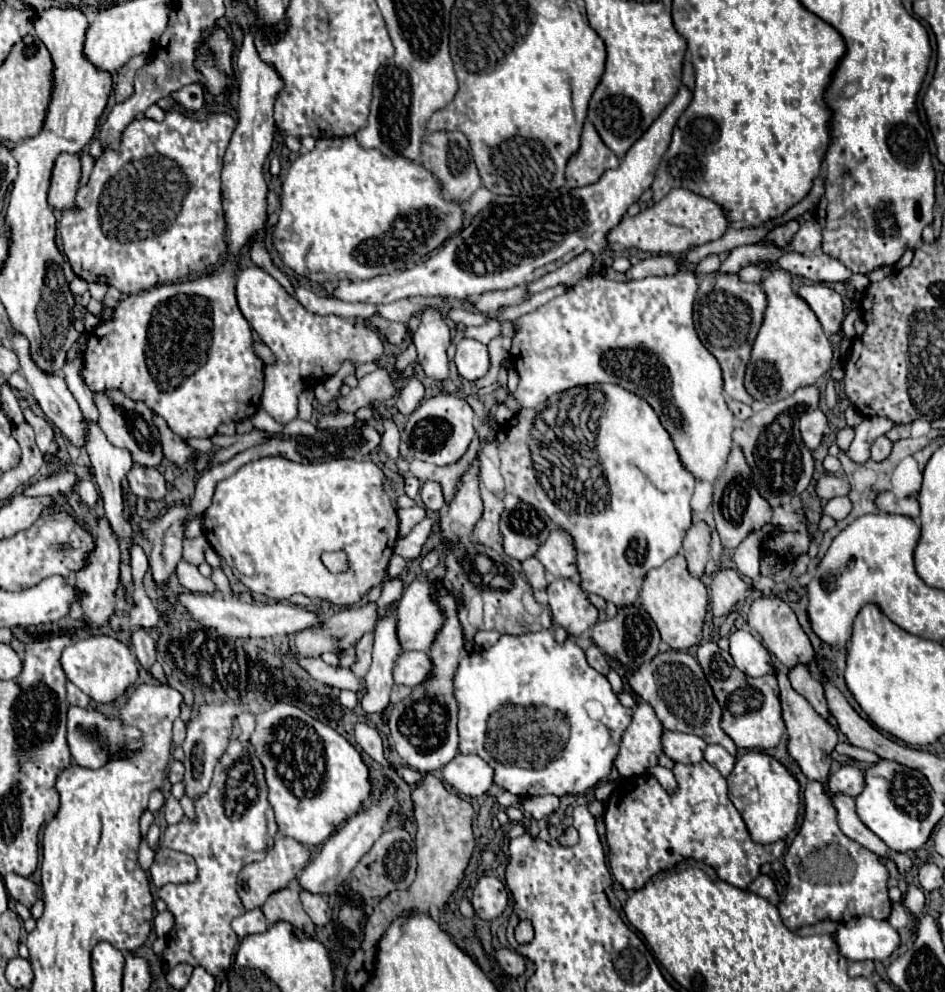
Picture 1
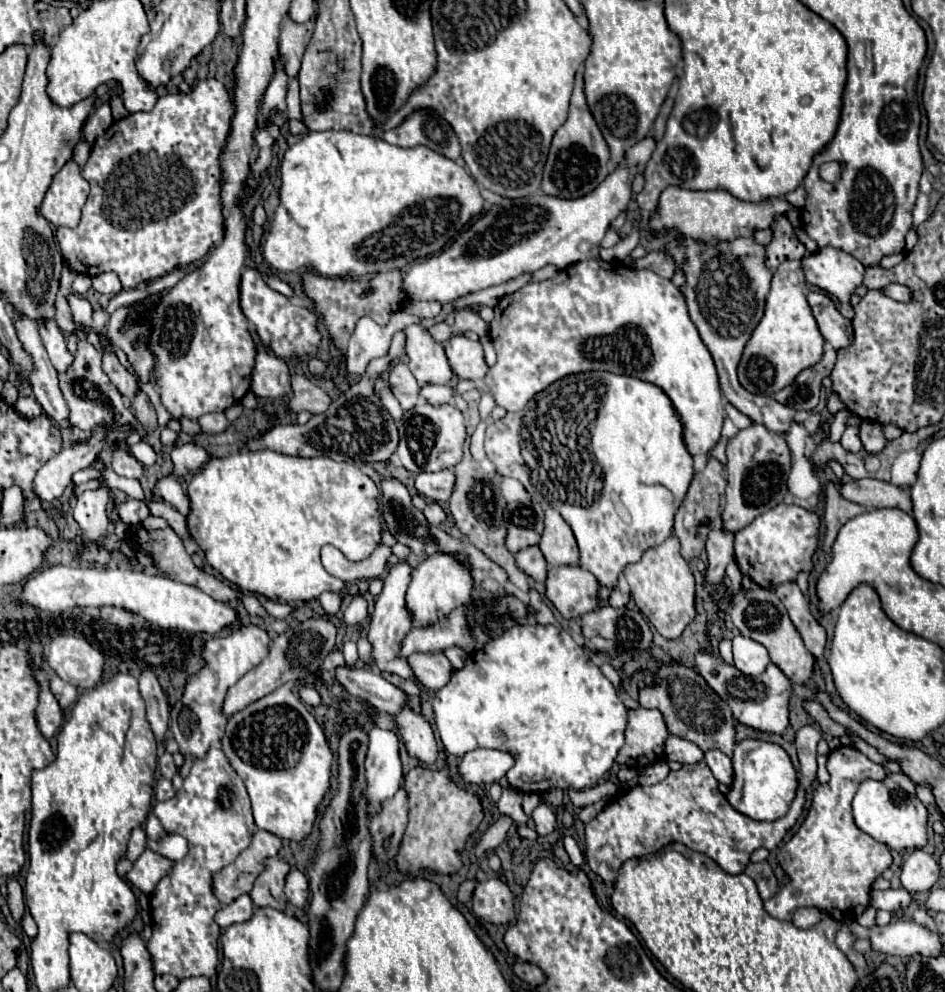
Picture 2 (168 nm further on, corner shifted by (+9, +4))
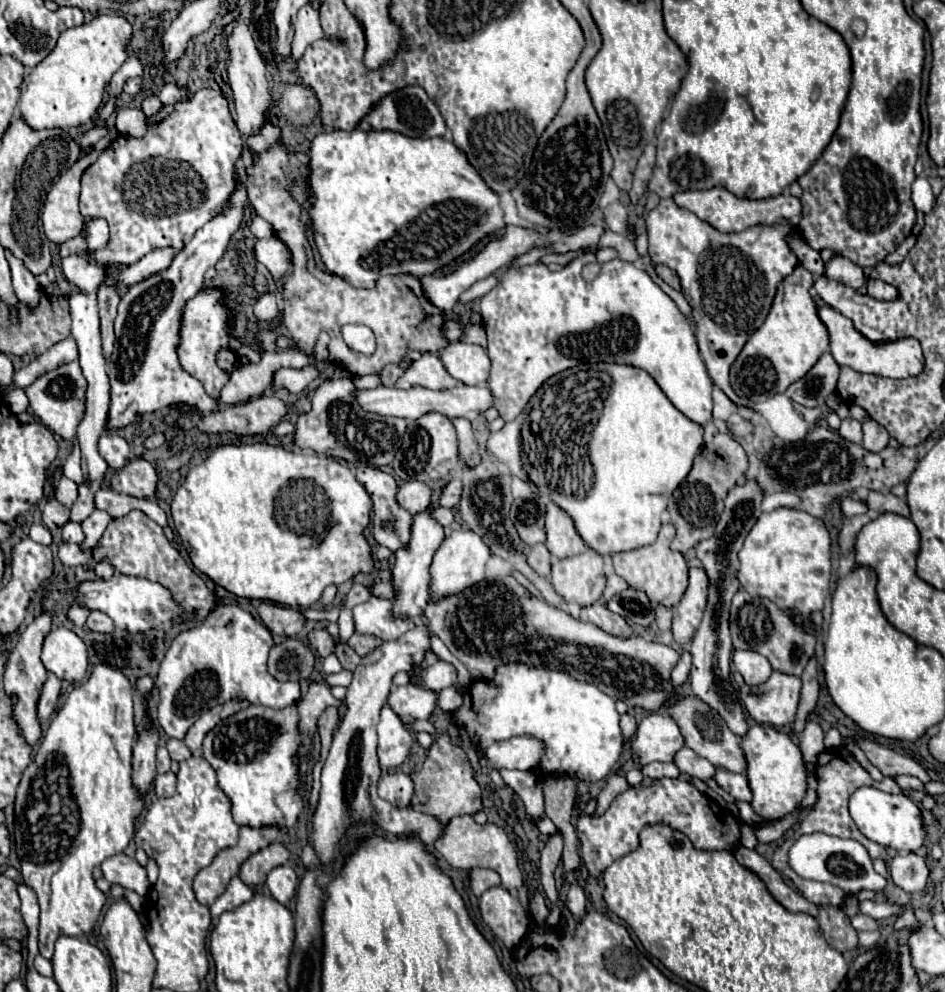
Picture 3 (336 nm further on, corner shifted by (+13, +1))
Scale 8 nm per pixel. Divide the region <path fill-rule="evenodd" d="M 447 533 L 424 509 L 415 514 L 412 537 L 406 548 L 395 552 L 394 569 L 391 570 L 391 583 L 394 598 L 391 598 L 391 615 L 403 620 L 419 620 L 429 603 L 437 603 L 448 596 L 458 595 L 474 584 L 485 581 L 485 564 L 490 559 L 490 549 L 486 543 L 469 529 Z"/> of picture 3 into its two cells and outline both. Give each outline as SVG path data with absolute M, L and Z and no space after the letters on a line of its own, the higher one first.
M428 508L415 514L410 543L406 548L401 548L401 550L395 552L394 569L391 570L392 588L396 592L394 598L389 600L393 618L416 621L419 620L420 615L425 611L426 606L429 604L430 564L446 533L446 528L440 526L432 518Z
M461 527L462 530L454 530L452 534L446 533L441 546L434 553L429 568L430 587L429 603L437 603L448 596L458 595L460 592L466 591L474 584L485 581L485 564L490 559L490 549L486 547L486 543L469 529Z

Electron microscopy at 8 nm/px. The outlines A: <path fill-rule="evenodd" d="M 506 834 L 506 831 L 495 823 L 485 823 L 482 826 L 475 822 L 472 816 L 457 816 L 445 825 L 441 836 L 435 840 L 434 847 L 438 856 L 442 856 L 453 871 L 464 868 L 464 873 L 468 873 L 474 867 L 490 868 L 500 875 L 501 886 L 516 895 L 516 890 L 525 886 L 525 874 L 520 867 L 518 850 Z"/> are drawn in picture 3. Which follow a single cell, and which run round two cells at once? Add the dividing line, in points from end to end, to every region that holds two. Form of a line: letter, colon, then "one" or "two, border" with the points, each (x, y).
A: one

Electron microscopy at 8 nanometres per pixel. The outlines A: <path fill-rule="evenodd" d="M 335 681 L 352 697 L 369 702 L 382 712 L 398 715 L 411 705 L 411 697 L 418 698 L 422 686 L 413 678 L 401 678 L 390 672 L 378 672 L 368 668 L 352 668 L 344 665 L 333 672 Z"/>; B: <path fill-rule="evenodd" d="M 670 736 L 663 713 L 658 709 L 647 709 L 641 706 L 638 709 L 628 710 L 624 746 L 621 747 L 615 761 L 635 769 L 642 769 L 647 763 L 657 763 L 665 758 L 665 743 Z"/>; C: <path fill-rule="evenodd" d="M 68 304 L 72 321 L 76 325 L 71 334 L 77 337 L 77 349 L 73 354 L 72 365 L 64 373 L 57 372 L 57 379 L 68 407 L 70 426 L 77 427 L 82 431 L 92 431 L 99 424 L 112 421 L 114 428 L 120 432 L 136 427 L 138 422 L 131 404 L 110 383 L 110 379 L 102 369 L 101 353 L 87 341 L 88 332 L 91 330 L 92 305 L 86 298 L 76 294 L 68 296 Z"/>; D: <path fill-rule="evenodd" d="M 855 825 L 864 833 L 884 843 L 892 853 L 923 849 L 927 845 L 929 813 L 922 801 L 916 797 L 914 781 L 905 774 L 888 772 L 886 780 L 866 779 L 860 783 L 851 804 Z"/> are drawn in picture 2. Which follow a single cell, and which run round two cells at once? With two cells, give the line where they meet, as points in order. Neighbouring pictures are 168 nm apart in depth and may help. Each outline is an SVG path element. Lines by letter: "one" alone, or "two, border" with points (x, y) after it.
A: two, border (381, 672), (385, 678), (399, 686), (410, 697)
B: one
C: one
D: one

